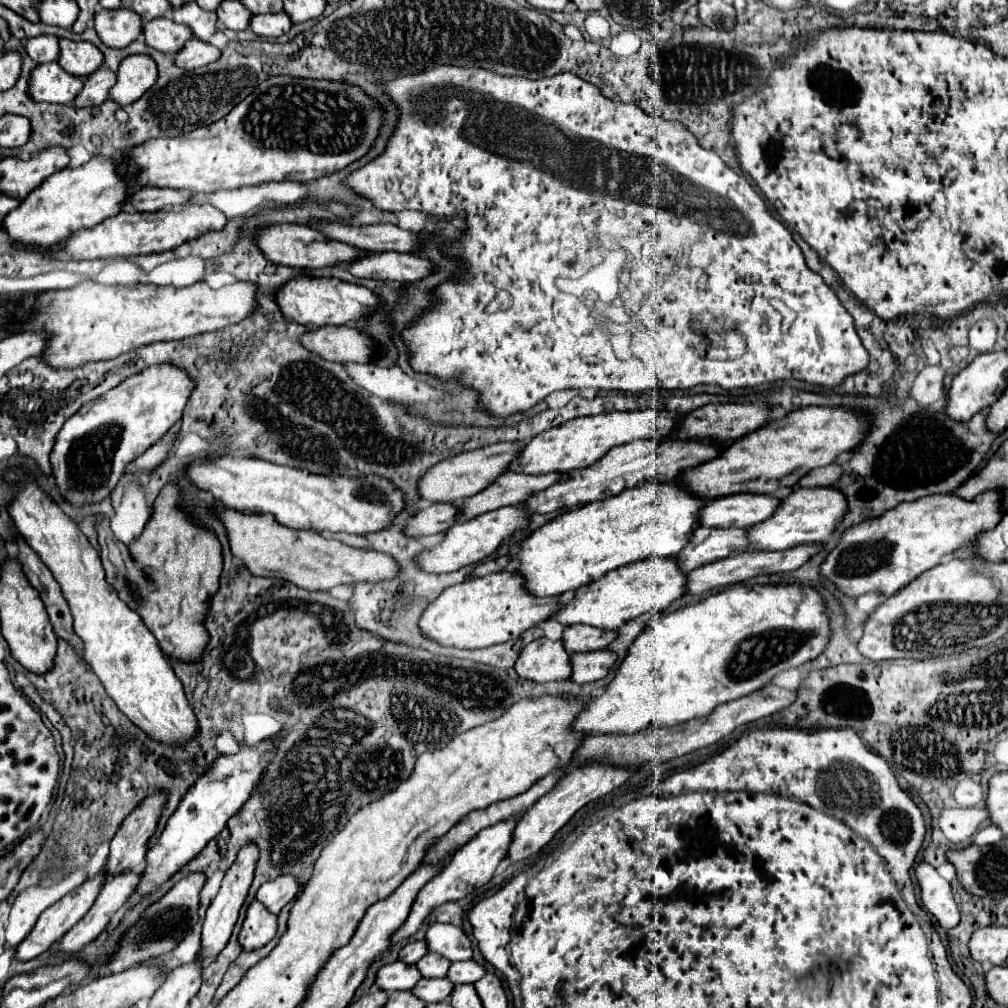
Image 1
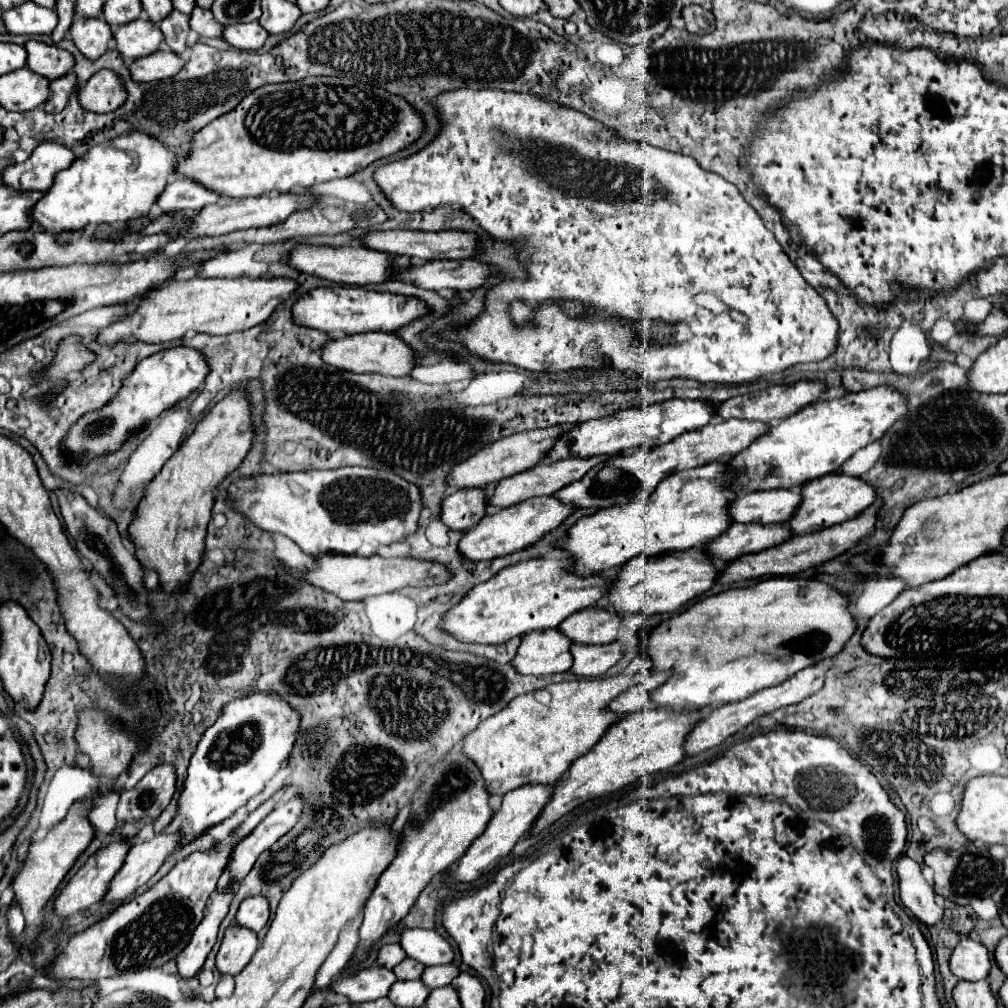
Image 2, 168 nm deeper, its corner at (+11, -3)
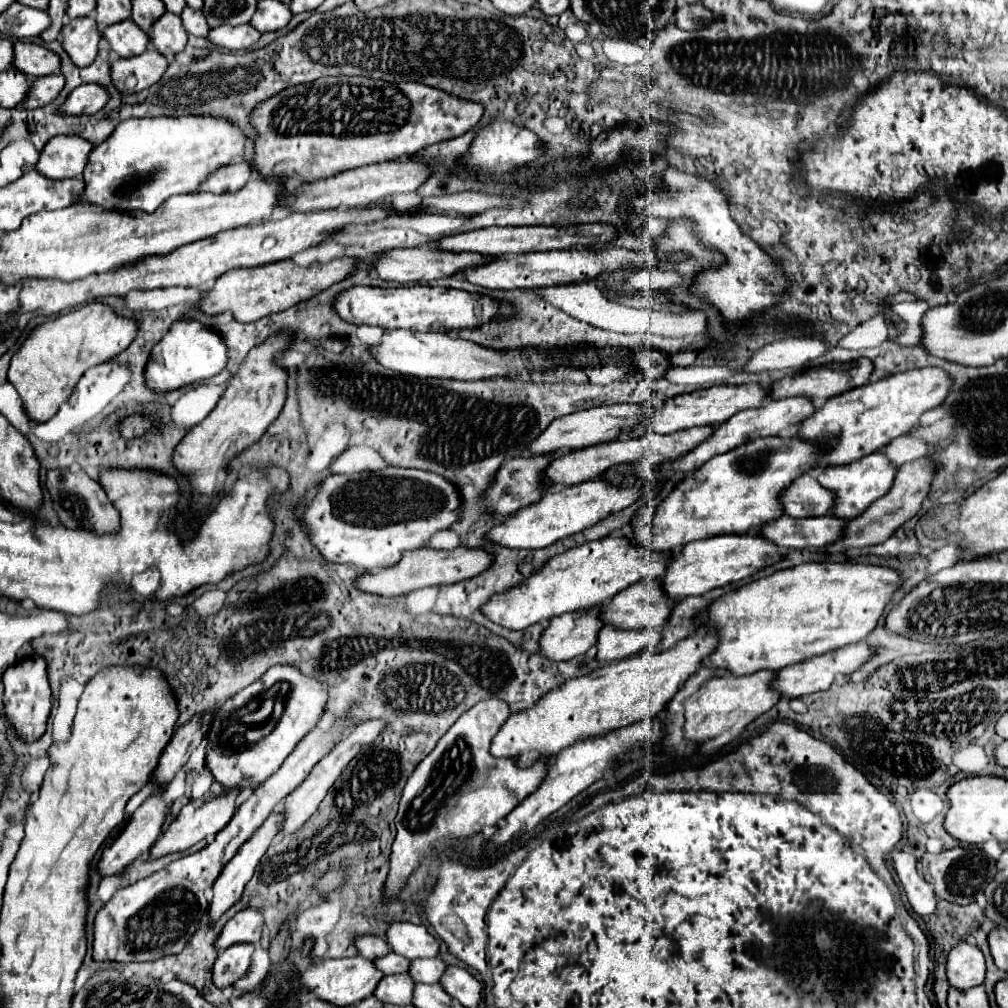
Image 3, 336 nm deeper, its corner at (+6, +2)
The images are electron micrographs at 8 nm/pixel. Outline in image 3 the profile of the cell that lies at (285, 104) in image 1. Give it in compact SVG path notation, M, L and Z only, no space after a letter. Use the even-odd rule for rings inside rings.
M322 77L314 83L288 87L280 95L264 101L252 111L252 123L258 129L254 143L254 163L258 175L292 175L298 181L326 179L336 173L364 167L370 163L392 161L402 155L416 155L418 151L464 135L474 129L484 115L484 105L460 99L446 91L438 91L424 83L384 83L368 77Z

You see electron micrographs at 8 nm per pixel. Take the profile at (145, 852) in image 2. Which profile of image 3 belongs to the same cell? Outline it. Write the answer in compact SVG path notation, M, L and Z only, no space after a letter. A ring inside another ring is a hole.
M218 781L212 783L210 791L196 801L190 801L186 807L182 807L180 815L176 817L176 821L170 825L170 829L156 841L156 845L150 849L150 857L162 857L168 853L176 853L176 851L186 851L188 847L196 845L198 841L206 839L206 837L214 837L218 831L222 831L228 821L234 817L236 811L236 801L240 797L240 789L234 787L230 791L226 791Z

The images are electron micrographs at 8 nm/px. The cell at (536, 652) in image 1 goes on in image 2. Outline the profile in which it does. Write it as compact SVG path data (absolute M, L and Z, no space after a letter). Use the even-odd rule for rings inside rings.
M535 630L523 636L521 646L513 658L513 668L519 674L545 676L559 674L571 668L571 654L567 648L571 640L559 630Z

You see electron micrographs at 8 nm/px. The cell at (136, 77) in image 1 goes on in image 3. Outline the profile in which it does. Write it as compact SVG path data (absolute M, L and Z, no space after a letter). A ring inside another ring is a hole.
M86 83L76 87L58 111L60 115L94 115L104 107L104 103L108 103L108 93L96 83Z

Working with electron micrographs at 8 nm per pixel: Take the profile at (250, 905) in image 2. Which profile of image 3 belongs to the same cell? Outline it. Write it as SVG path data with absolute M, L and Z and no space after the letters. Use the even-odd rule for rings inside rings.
M244 909L238 911L222 929L222 933L218 935L214 949L216 951L224 951L236 943L256 943L260 941L260 933L262 933L262 925L264 925L264 917L262 913L254 911L254 909Z

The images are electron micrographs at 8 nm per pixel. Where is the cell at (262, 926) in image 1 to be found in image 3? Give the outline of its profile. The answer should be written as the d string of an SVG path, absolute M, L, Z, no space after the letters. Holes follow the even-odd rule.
M240 943L240 947L230 947L228 951L220 953L212 969L212 983L218 989L232 987L242 975L246 975L252 951L254 945Z

